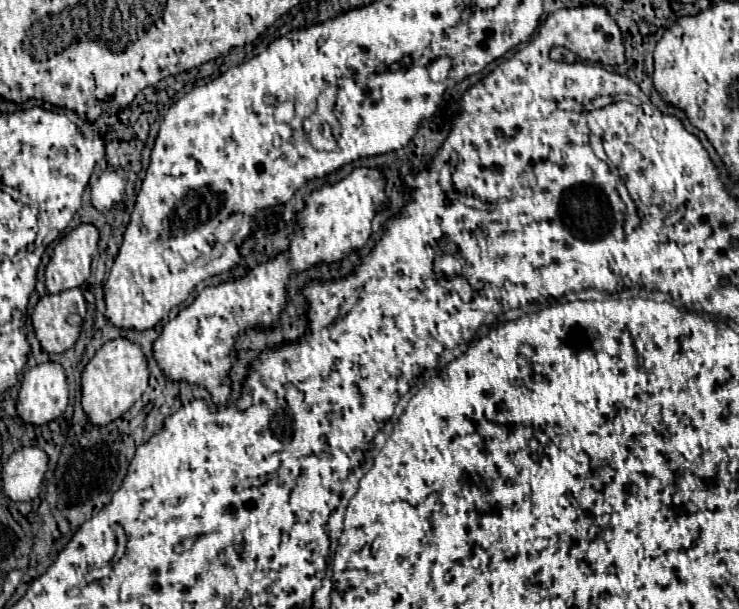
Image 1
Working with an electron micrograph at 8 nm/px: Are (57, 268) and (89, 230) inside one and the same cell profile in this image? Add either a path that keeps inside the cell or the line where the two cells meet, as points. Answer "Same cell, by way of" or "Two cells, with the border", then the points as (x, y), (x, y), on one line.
Same cell, by way of (59, 251)

